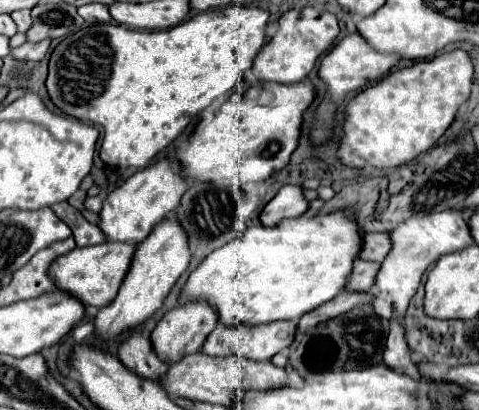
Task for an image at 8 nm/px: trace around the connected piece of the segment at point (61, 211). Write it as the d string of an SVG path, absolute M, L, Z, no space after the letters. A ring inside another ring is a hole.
M65 201L53 205L51 209L53 209L53 213L57 213L57 217L59 217L61 221L65 221L65 223L71 227L77 247L87 247L87 245L107 243L105 233L103 233L99 227L91 225L91 223L81 215L79 209L71 207L71 205L65 203Z

